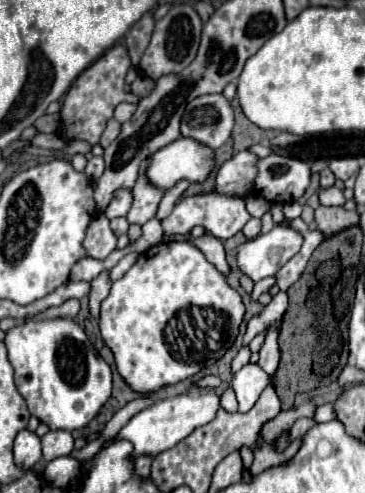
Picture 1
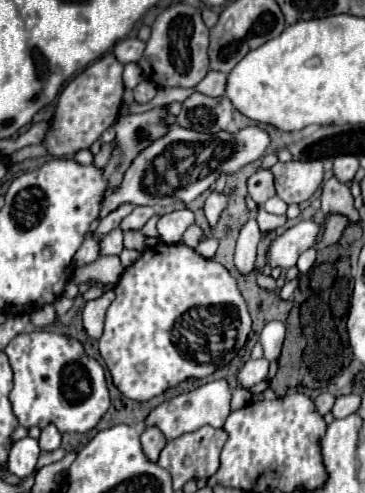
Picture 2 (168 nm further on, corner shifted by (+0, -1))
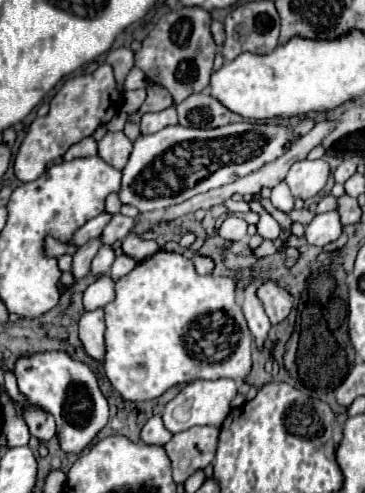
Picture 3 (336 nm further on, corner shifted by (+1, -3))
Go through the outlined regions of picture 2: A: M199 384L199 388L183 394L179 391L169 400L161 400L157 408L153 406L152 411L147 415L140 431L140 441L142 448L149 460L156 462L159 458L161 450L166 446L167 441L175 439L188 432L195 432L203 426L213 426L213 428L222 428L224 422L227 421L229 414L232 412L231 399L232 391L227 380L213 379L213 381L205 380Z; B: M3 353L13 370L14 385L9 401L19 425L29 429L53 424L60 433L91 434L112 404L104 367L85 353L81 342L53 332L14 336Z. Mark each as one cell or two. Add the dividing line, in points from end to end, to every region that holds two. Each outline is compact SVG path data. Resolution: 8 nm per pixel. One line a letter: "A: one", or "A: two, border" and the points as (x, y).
A: two, border (143, 425), (155, 425), (168, 439)
B: one

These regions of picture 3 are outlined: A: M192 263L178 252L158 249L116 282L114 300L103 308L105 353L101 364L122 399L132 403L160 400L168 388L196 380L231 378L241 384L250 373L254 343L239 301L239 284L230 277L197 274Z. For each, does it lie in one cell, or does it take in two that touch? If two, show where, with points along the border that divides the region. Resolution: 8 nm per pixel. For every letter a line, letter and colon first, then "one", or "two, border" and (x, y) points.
A: one

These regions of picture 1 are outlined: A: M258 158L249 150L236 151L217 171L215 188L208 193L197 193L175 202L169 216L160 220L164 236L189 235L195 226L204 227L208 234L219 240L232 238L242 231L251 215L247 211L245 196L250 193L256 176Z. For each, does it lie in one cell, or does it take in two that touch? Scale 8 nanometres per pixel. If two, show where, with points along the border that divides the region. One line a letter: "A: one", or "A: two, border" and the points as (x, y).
A: two, border (215, 188), (223, 193), (237, 194), (244, 197)

